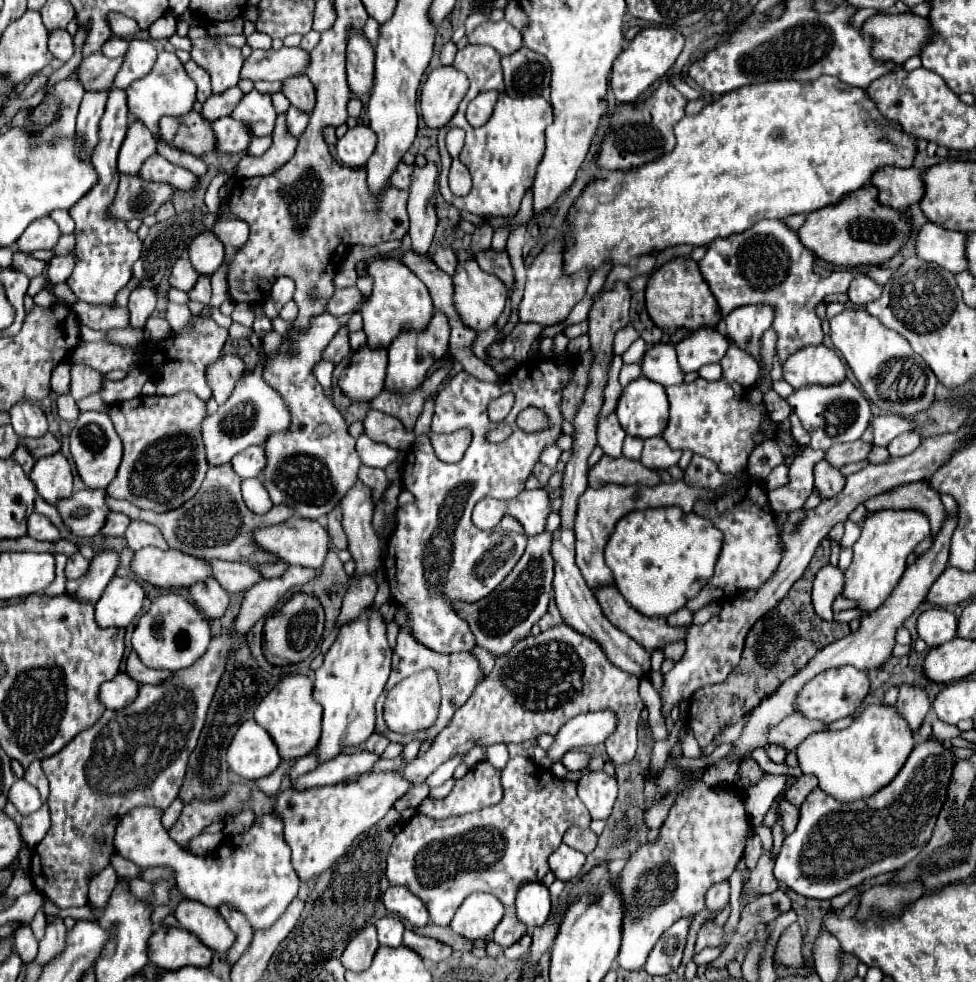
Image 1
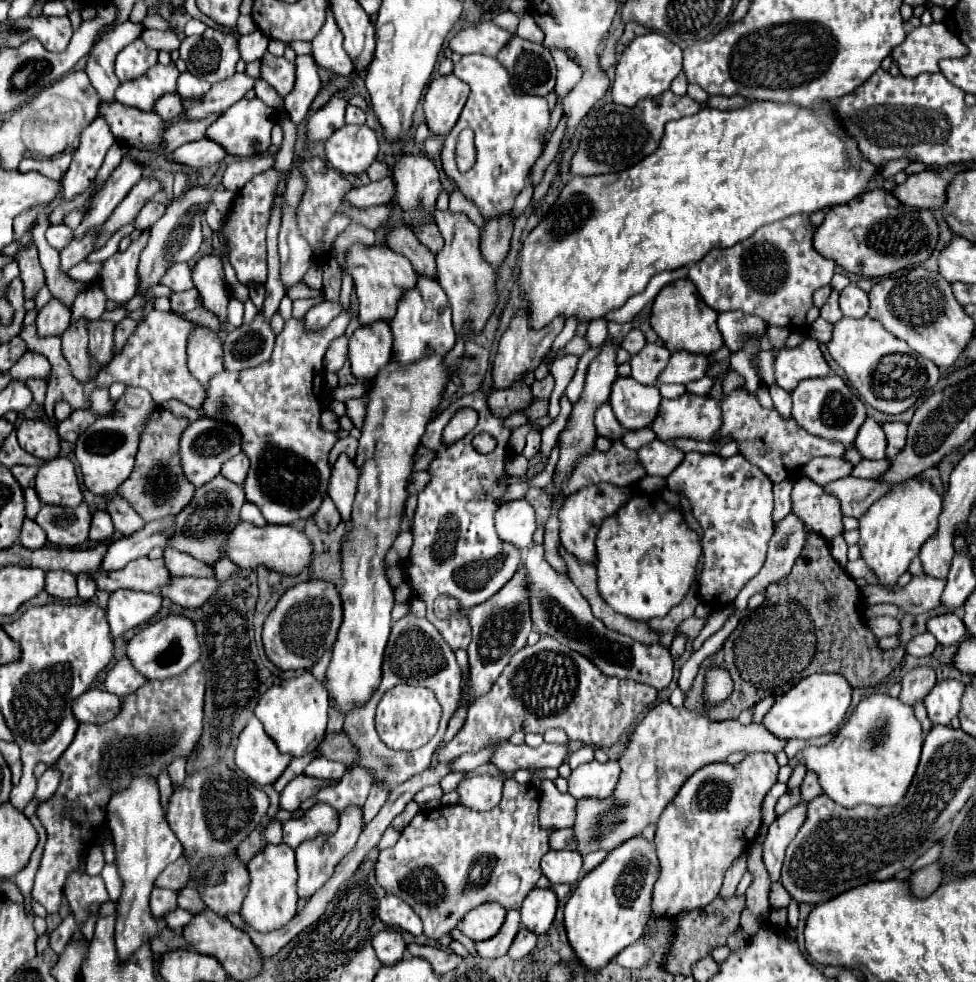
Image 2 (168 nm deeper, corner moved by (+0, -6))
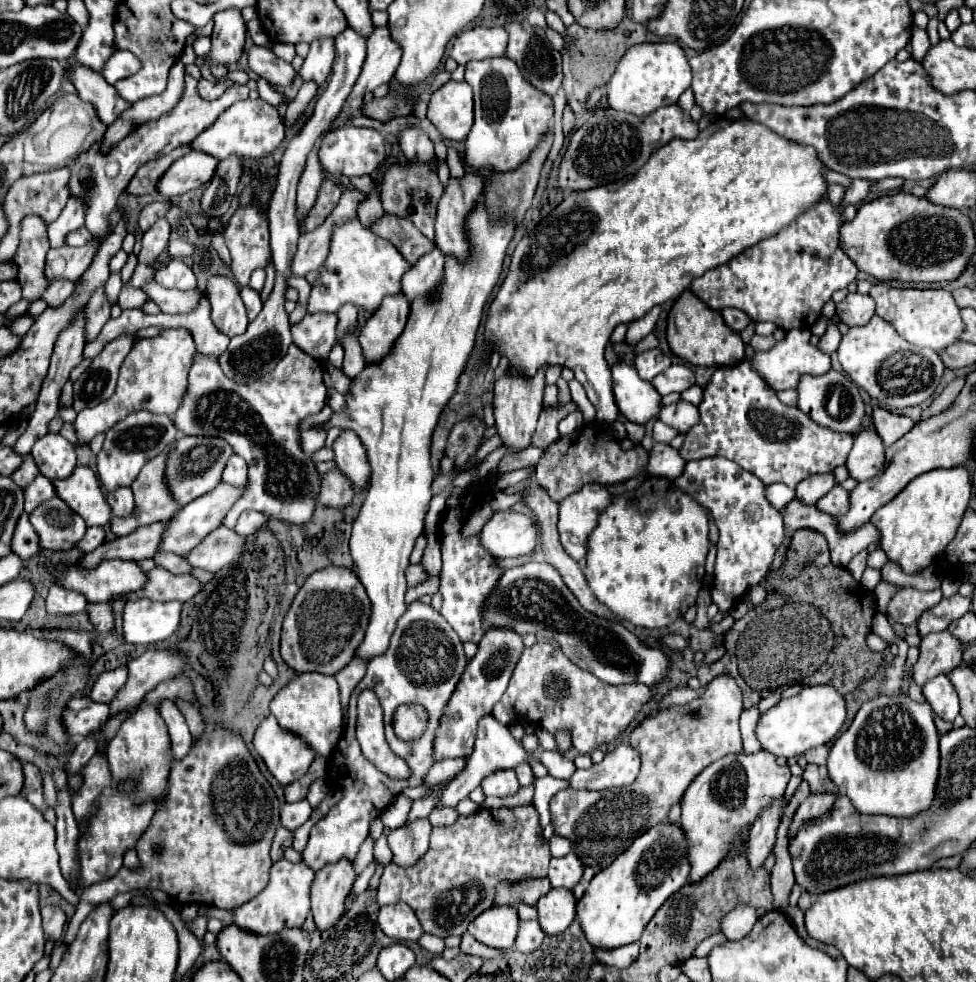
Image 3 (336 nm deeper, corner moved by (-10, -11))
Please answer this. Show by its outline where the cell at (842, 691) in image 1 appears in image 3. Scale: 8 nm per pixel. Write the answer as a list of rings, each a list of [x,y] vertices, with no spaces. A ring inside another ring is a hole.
[[[810,686],[800,694],[780,700],[776,706],[760,714],[756,724],[756,738],[762,750],[784,758],[800,756],[810,748],[820,744],[828,744],[840,732],[846,720],[846,704],[842,694],[838,694],[832,686]]]

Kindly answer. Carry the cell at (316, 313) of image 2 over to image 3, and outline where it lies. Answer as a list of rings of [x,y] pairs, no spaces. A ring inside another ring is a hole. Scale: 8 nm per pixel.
[[[306,314],[298,324],[292,324],[292,342],[316,360],[326,360],[336,340],[336,314]]]

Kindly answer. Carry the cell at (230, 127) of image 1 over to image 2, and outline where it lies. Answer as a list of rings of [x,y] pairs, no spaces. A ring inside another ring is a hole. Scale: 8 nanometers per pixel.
[[[204,137],[200,141],[184,143],[170,155],[170,159],[176,163],[192,165],[192,167],[210,167],[214,163],[220,163],[226,155],[228,153],[224,153],[224,149],[220,149],[220,145],[216,145],[216,141],[208,141]]]

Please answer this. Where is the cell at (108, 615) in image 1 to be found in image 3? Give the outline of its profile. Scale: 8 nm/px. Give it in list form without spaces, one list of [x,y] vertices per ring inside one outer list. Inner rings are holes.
[[[136,600],[124,606],[124,640],[130,644],[154,644],[170,638],[180,624],[180,602]]]

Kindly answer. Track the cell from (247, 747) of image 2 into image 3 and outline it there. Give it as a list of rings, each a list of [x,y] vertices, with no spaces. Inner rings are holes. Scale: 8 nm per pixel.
[[[268,716],[258,726],[254,748],[282,786],[302,778],[316,758],[314,750],[310,750],[310,746],[306,746],[296,734],[284,732],[274,716]]]

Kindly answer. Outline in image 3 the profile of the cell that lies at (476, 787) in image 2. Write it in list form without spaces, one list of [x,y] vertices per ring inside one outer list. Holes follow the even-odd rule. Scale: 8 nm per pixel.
[[[498,770],[498,774],[490,774],[490,778],[482,780],[482,790],[486,796],[512,796],[518,792],[520,782],[514,770]]]

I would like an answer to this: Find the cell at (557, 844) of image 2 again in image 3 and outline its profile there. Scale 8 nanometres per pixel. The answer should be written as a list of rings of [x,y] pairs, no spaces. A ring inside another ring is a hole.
[[[552,836],[548,840],[548,846],[550,846],[550,854],[556,856],[556,858],[566,856],[570,852],[570,842],[566,838],[562,838],[562,836]]]

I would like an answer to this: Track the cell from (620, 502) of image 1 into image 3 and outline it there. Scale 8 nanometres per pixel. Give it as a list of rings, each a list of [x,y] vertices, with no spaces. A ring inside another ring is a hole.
[[[598,484],[582,486],[578,494],[570,494],[560,502],[558,534],[562,548],[574,560],[584,560],[586,538],[596,526],[598,514],[612,502],[612,494]]]

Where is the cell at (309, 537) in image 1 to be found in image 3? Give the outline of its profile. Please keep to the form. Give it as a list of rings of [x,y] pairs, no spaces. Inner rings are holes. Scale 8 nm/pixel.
[[[218,526],[200,542],[200,546],[194,546],[194,550],[190,550],[190,554],[186,554],[184,558],[192,568],[218,572],[238,558],[238,554],[242,552],[242,544],[244,536],[228,530],[226,526]]]

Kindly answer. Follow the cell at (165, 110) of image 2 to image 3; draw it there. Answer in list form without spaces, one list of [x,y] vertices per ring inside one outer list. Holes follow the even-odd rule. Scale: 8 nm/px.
[[[176,62],[170,70],[168,88],[162,94],[158,94],[154,98],[142,98],[138,102],[132,102],[130,108],[126,108],[116,118],[116,122],[112,122],[108,126],[108,130],[104,134],[106,138],[104,138],[102,150],[108,152],[114,146],[114,142],[126,138],[126,134],[130,134],[136,126],[148,122],[148,120],[156,120],[162,114],[170,112],[176,106],[176,102],[180,100],[182,90],[184,90],[184,64]]]

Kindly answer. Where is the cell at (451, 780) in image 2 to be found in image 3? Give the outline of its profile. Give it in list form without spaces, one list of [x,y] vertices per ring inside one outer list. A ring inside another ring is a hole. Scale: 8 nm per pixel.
[[[438,792],[436,796],[420,798],[420,800],[412,802],[412,810],[410,810],[410,814],[408,814],[408,820],[406,820],[406,822],[414,822],[414,820],[418,820],[418,818],[426,818],[426,816],[432,812],[434,802],[438,800],[438,796],[440,796],[440,792]]]

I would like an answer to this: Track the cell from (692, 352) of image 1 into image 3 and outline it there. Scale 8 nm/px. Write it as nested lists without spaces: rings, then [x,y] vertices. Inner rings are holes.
[[[672,364],[670,368],[666,368],[666,372],[658,374],[652,380],[652,386],[660,396],[670,392],[684,392],[692,384],[694,384],[694,372],[684,364]]]

